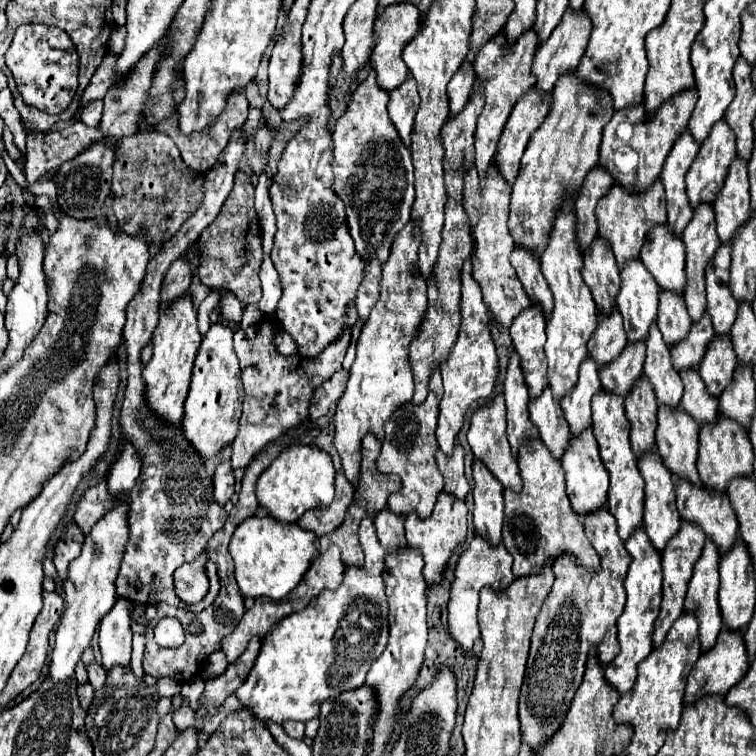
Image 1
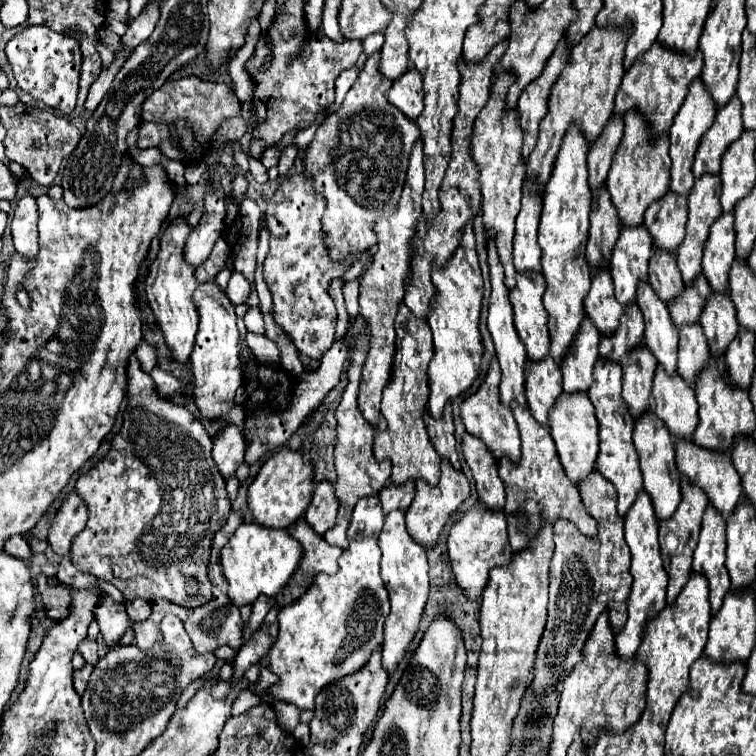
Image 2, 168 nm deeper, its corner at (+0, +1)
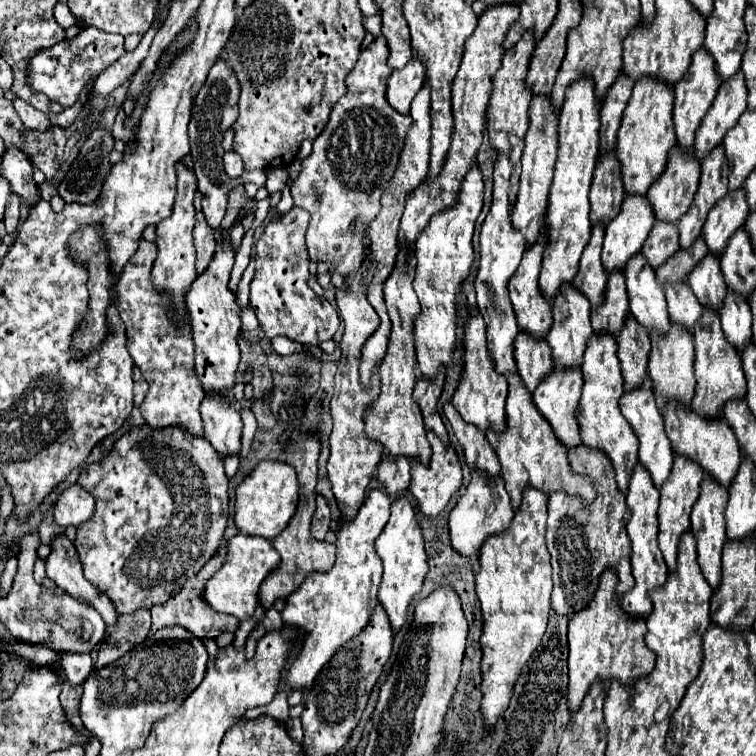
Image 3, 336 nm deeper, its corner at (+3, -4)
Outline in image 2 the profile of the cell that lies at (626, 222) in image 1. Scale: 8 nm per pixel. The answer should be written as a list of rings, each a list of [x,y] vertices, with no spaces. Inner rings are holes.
[[[628,114],[624,122],[624,136],[614,154],[614,164],[610,166],[606,186],[612,194],[614,206],[618,208],[620,222],[626,226],[636,226],[642,222],[646,208],[654,200],[660,200],[670,186],[670,140],[666,134],[666,138],[658,138],[660,142],[654,142],[654,146],[650,146],[650,142],[646,142],[646,126],[642,126],[642,118],[638,118],[638,114]]]

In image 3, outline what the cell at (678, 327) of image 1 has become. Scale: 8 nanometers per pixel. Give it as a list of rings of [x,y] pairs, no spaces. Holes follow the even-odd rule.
[[[655,223],[647,243],[643,243],[643,257],[653,267],[659,269],[667,259],[671,259],[679,251],[679,231],[675,227],[667,227],[667,223]]]

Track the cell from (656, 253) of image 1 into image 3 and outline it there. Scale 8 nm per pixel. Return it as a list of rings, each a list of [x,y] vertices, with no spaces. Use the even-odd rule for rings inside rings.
[[[673,147],[667,171],[651,185],[647,199],[653,207],[655,219],[663,223],[679,221],[693,203],[701,165],[691,155],[679,155],[679,147]]]

